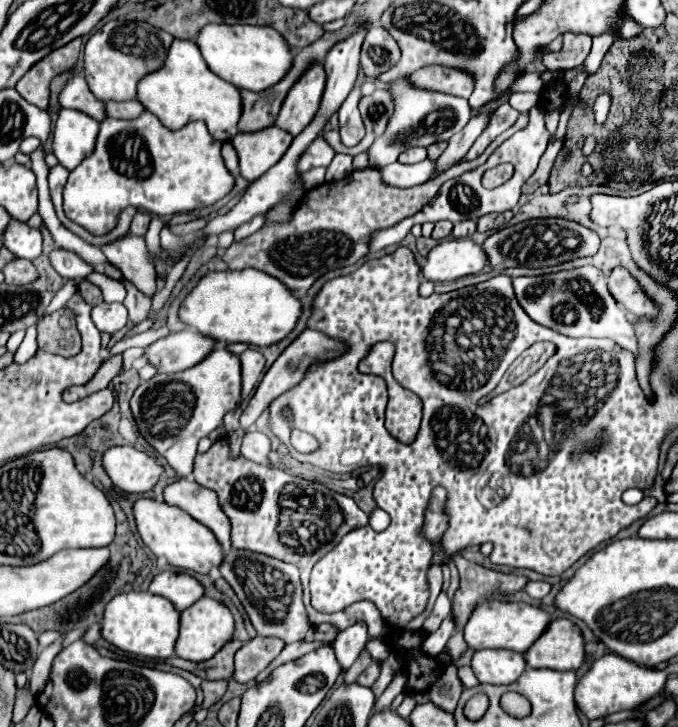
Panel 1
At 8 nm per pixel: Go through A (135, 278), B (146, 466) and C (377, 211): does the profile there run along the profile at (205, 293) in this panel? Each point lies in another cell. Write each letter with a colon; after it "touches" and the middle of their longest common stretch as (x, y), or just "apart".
A: apart
B: apart
C: touches (267, 274)

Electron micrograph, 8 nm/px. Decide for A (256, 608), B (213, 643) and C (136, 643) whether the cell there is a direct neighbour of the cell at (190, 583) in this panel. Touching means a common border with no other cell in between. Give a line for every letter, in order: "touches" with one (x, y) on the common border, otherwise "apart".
A: apart
B: touches (192, 604)
C: touches (164, 597)

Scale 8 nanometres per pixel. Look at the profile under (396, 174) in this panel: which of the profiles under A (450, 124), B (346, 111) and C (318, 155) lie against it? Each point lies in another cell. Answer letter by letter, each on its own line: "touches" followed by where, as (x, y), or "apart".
A: touches (388, 164)
B: apart
C: apart

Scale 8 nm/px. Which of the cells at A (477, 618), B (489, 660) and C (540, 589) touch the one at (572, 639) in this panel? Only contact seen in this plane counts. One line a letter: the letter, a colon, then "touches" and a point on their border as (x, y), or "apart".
A: touches (539, 635)
B: touches (524, 660)
C: apart

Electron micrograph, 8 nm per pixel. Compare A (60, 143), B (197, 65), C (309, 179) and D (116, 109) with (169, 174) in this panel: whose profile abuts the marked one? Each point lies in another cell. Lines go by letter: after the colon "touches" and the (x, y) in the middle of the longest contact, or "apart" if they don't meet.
A: touches (91, 151)
B: touches (184, 126)
C: apart
D: touches (124, 118)

